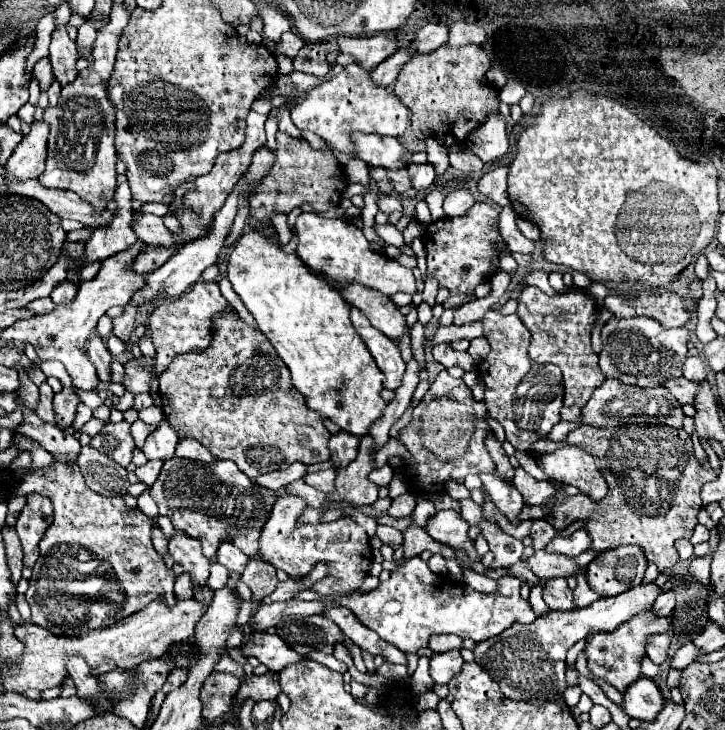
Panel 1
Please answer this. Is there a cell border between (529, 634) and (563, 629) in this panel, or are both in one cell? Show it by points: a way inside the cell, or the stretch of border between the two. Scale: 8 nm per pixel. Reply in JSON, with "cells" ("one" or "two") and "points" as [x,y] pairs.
{"cells":"one","points":[[545,628]]}

